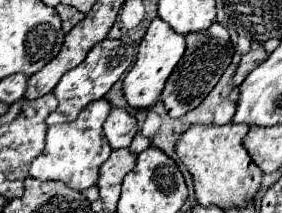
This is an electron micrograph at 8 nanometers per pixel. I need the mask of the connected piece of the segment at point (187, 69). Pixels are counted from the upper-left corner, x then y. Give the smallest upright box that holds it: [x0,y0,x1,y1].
[162,23,234,119]

